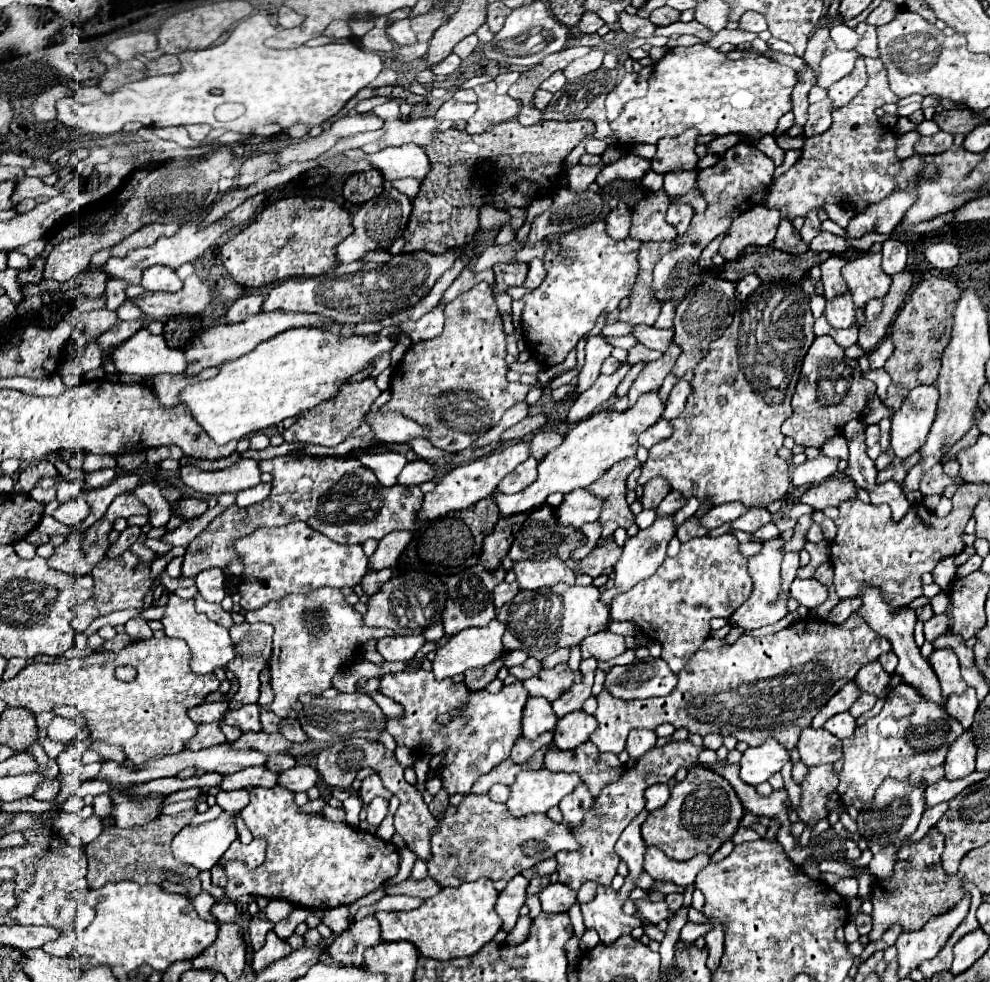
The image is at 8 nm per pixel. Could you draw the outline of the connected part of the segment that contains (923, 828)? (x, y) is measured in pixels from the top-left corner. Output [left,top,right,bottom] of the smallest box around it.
[910,803,948,843]

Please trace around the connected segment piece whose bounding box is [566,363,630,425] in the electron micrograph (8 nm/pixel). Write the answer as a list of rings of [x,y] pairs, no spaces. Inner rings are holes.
[[[624,363],[614,375],[608,375],[608,377],[606,377],[606,375],[600,375],[600,377],[596,379],[596,383],[594,383],[584,395],[580,395],[580,397],[572,403],[572,407],[570,407],[570,411],[568,411],[568,417],[566,417],[566,423],[572,425],[572,423],[578,423],[578,421],[590,417],[590,415],[592,415],[604,401],[608,401],[608,397],[616,391],[618,383],[624,379],[624,375],[628,373],[628,369],[630,369],[630,365]]]

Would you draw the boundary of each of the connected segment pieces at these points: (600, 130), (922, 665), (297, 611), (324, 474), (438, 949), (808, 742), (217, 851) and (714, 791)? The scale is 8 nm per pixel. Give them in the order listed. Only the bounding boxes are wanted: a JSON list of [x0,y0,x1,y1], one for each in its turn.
[[542,67,618,143],[856,587,946,705],[244,587,394,717],[182,455,422,577],[374,877,502,961],[798,727,842,765],[172,811,238,871],[642,765,744,861]]

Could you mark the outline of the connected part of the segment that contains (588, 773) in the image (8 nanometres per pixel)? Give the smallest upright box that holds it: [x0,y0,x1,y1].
[544,741,624,797]

